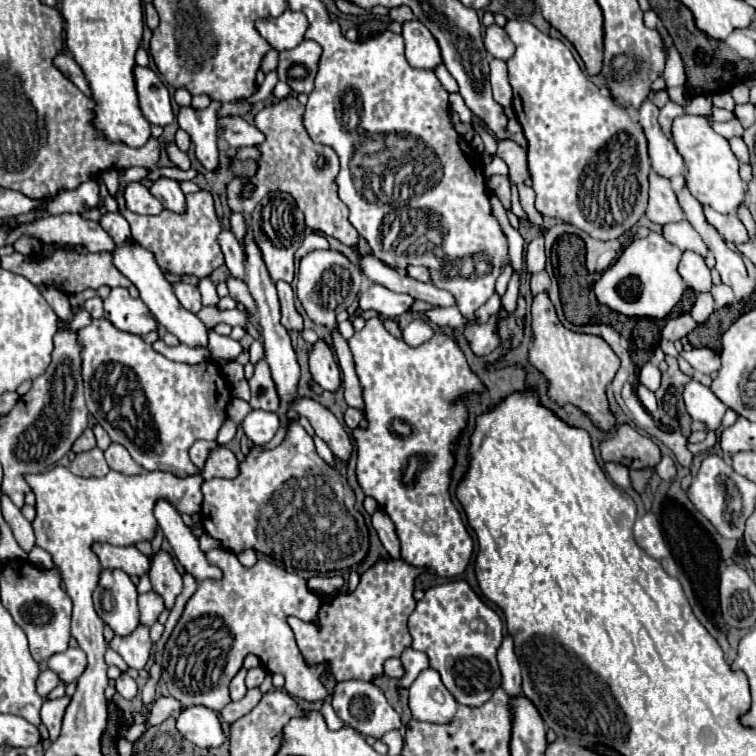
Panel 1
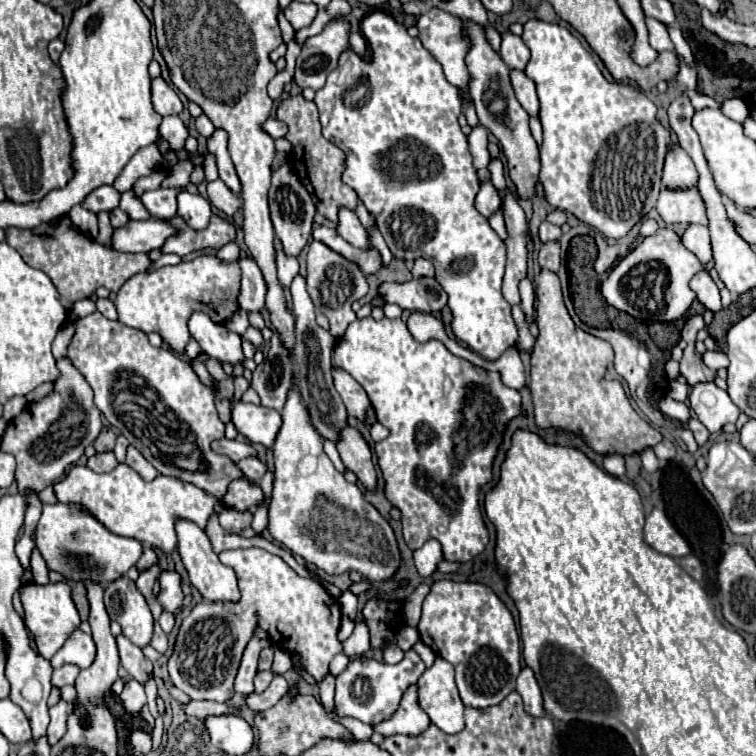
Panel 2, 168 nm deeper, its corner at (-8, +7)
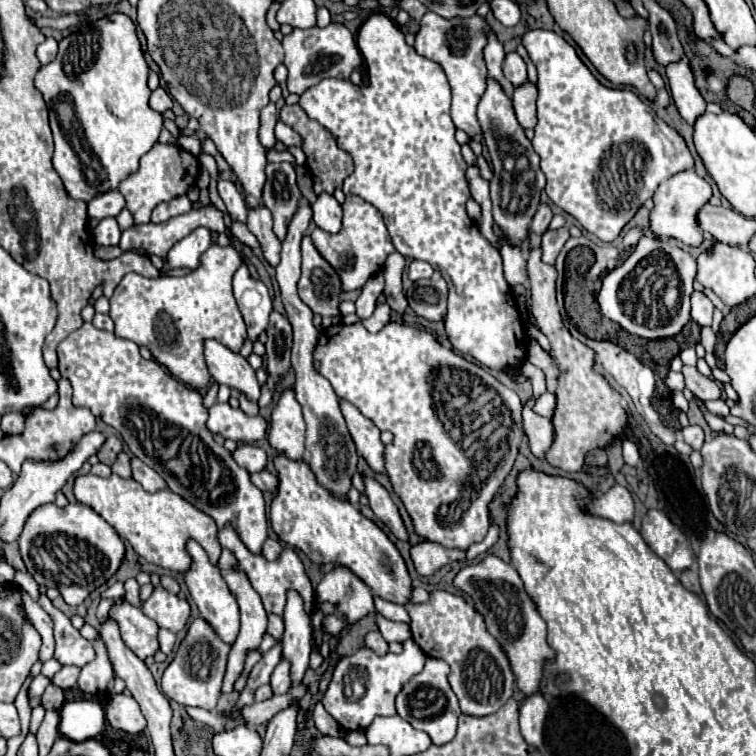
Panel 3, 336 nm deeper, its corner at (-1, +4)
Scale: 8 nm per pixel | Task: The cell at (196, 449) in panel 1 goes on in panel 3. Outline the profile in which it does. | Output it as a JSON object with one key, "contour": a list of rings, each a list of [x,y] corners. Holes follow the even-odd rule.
{"contour":[[[239,445],[233,453],[233,459],[239,467],[247,469],[249,473],[253,471],[263,471],[267,465],[267,455],[263,449],[255,447],[255,445]]]}

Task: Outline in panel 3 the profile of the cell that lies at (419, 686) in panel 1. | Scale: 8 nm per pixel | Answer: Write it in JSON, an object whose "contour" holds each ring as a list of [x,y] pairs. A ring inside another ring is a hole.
{"contour":[[[429,657],[425,663],[425,669],[419,675],[415,675],[397,695],[397,713],[405,721],[409,721],[415,729],[425,731],[435,745],[445,745],[455,737],[457,719],[461,715],[457,697],[453,695],[449,683],[447,683],[447,673],[449,673],[449,665],[445,661]]]}

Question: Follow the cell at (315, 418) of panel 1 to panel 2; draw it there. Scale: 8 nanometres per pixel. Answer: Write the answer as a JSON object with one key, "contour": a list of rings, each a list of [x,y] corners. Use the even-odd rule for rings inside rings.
{"contour":[[[348,426],[342,430],[340,434],[340,442],[338,442],[338,452],[344,460],[344,464],[358,476],[358,480],[364,484],[364,488],[368,492],[374,492],[378,486],[378,478],[376,478],[376,468],[372,464],[372,452],[368,448],[368,444],[364,442],[362,434]]]}

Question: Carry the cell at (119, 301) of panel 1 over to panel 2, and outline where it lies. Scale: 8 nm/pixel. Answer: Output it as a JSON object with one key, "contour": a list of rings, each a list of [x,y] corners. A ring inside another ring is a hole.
{"contour":[[[198,256],[190,262],[178,266],[164,266],[152,272],[142,272],[132,276],[114,300],[118,310],[118,320],[124,326],[142,330],[144,334],[156,332],[162,340],[182,356],[192,338],[188,330],[188,320],[194,312],[208,314],[216,324],[226,324],[238,312],[240,294],[240,266],[238,260],[222,262],[218,256]]]}

